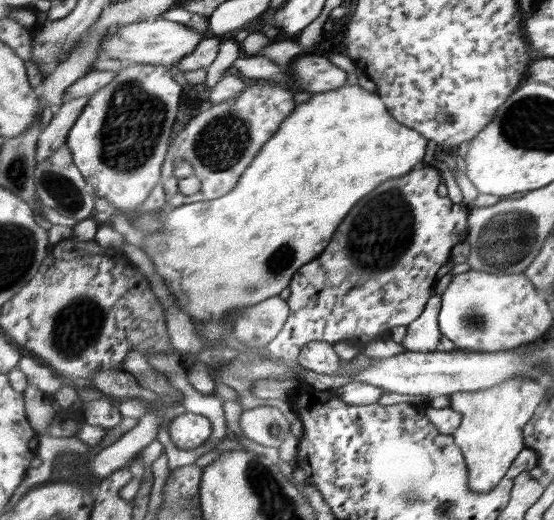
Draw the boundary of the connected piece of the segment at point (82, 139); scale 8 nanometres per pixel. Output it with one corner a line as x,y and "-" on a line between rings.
126,63
111,82
90,96
83,113
69,130
65,146
69,148
75,166
82,172
84,182
93,190
95,197
107,200
119,211
130,212
154,190
169,148
167,140
171,138
181,91
181,79
175,78
168,67
162,64

